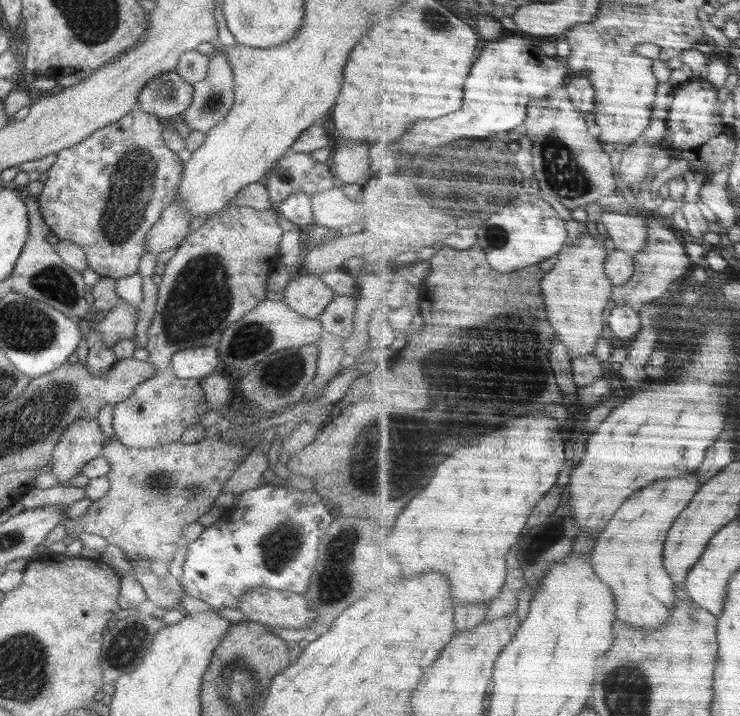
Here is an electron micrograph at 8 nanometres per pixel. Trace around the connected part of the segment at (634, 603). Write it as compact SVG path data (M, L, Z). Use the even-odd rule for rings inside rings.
M692 474L676 480L664 480L664 484L654 484L652 488L644 488L640 496L632 496L632 500L628 500L628 504L620 508L612 524L600 536L592 562L596 574L616 594L618 620L644 630L660 630L664 628L666 620L672 618L678 588L676 582L670 578L670 572L664 568L664 546L674 522L698 494L698 486L704 484L698 484L696 474Z

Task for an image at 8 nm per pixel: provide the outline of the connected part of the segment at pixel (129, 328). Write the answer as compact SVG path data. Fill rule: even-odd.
M121 301L100 315L95 327L104 345L111 349L119 340L136 339L138 313L135 311L134 306Z

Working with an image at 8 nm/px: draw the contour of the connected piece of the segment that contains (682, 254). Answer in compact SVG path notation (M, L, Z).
M656 218L648 219L649 223L649 244L647 250L636 255L634 276L624 284L613 289L613 300L616 306L630 306L636 308L638 312L662 298L669 298L674 292L676 284L689 275L688 268L691 268L692 261L686 248L681 242L680 236L676 234L676 229L668 227L664 222L658 222Z

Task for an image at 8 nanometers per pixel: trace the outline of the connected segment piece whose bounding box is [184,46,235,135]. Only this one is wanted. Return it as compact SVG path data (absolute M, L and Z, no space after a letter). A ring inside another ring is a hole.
M223 48L214 50L208 64L208 76L192 84L192 104L185 110L184 120L191 130L205 135L216 127L234 104L234 74Z

